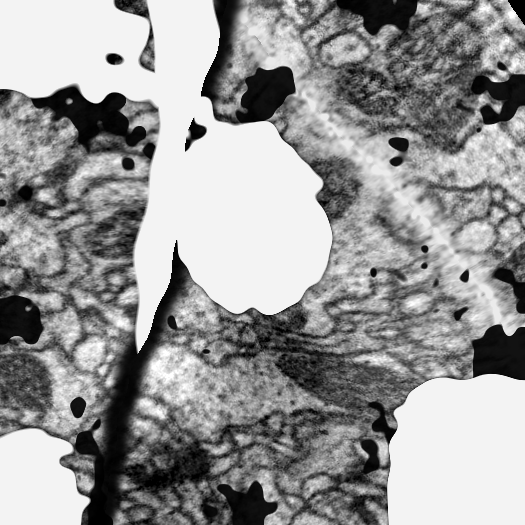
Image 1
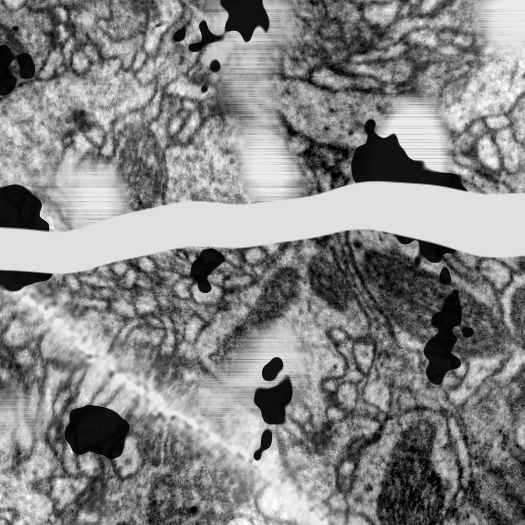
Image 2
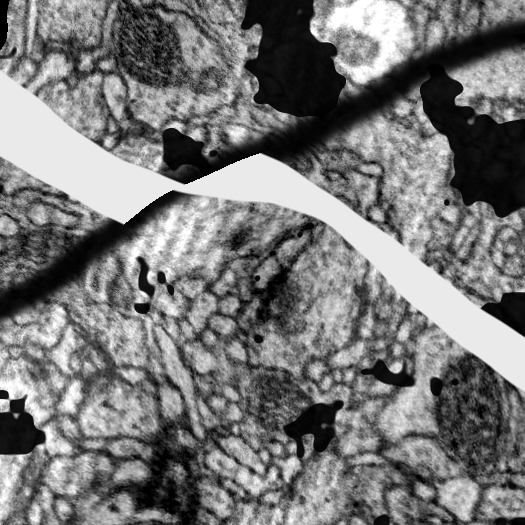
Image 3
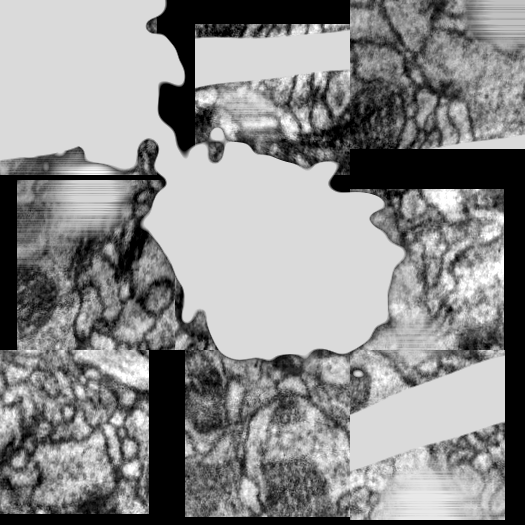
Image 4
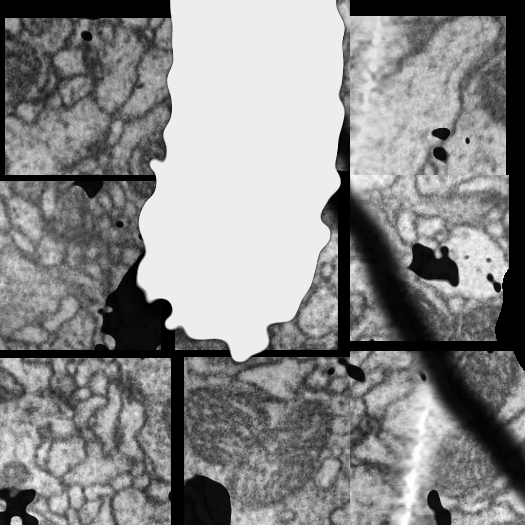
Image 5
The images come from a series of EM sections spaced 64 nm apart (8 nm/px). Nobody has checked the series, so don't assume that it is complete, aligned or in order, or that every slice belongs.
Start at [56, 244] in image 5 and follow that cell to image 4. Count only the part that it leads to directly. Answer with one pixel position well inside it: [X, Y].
[321, 122]

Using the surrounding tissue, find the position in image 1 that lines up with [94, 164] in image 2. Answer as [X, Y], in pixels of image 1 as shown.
[88, 192]

